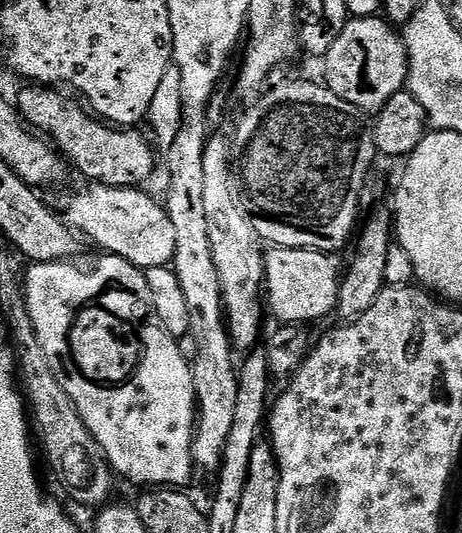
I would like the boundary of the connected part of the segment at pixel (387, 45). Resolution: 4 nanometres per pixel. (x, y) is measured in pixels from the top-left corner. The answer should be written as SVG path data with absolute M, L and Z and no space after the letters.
M382 16L351 17L345 23L327 55L322 58L323 77L327 88L353 103L363 113L378 114L393 95L405 89L407 83L407 44L400 30Z

